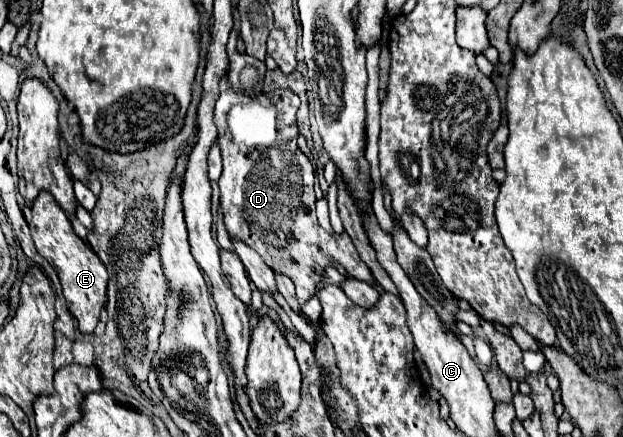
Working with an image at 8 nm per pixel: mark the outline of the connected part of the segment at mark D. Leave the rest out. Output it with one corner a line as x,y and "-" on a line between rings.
223,75
221,83
219,83
219,99
217,99
217,105
215,105
215,125
219,129
219,145
221,145
221,155
223,155
223,175
219,179
219,189
221,189
221,207
223,207
223,217
225,217
225,227
229,231
229,235
235,235
239,239
243,239
249,247
253,247
267,265
273,267
273,271
283,271
287,273
287,277
291,277
291,281
295,283
295,289
297,289
297,301
303,305
305,301
309,301
313,295
315,295
315,283
319,281
319,275
321,275
321,267
327,267
331,265
331,259
335,259
335,263
341,263
347,273
355,279
363,279
367,283
375,283
371,271
365,267
365,263
359,259
359,253
355,251
355,245
351,243
349,235
343,233
343,235
329,235
327,231
323,231
317,223
317,217
315,217
315,193
313,193
313,165
311,161
301,153
301,149
297,147
297,123
295,123
295,113
297,113
297,107
299,107
299,97
289,91
289,89
275,89
271,93
257,93
253,97
245,95
243,91
235,91
231,89
229,81
227,81
227,75

